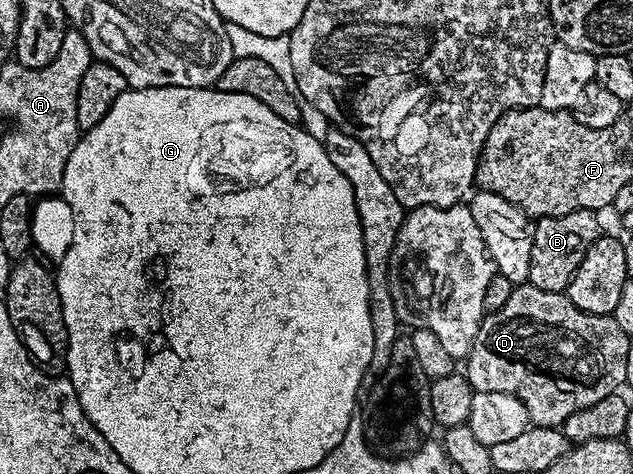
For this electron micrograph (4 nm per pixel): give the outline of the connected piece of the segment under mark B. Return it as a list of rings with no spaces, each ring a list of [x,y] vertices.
[[[579,210],[562,216],[542,216],[533,225],[533,245],[531,246],[531,270],[528,283],[539,286],[539,290],[565,292],[571,278],[583,262],[583,254],[602,235],[603,228],[597,221],[597,212]]]

